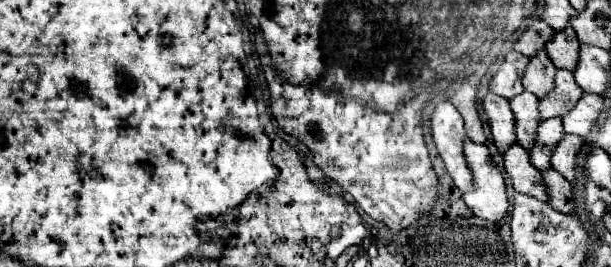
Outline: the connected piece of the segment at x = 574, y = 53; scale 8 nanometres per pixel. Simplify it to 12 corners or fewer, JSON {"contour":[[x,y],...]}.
{"contour":[[573,28],[547,42],[557,68],[573,72],[579,60],[579,40]]}

